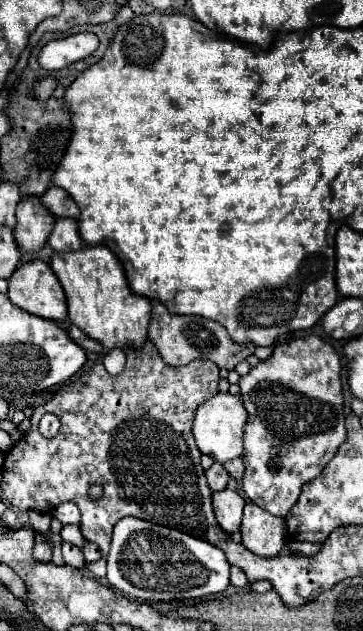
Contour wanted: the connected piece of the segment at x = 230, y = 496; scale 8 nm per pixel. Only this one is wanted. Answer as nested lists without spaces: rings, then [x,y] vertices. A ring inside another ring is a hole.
[[[230,489],[218,491],[212,495],[212,503],[214,503],[214,515],[218,519],[218,525],[226,531],[226,533],[234,533],[240,529],[240,521],[242,521],[242,507],[244,507],[244,499]]]

